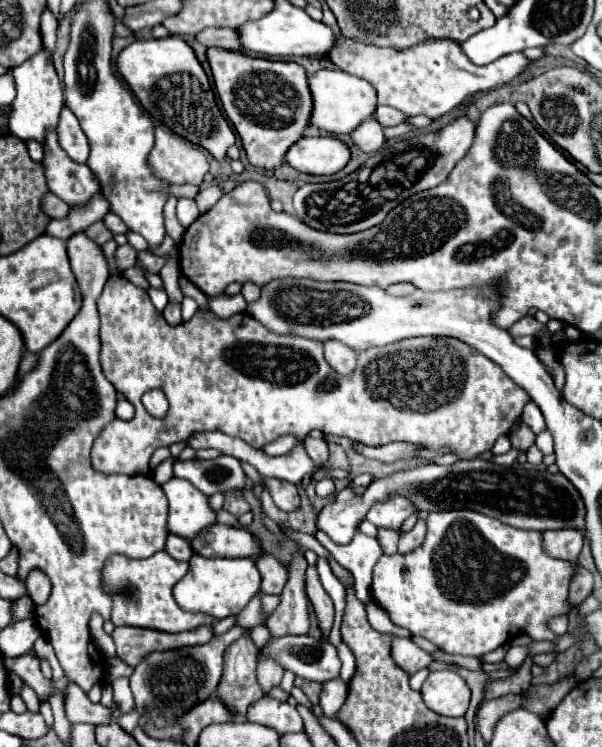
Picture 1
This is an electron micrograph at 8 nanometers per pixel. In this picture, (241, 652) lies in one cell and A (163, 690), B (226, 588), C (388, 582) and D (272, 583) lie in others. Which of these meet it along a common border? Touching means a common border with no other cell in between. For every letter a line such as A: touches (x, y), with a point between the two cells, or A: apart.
A: touches (227, 649)
B: apart
C: apart
D: apart

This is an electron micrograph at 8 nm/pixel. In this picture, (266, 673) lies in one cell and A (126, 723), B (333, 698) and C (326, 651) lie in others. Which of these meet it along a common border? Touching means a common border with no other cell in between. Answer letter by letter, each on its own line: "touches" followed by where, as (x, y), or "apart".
A: apart
B: apart
C: touches (274, 659)

